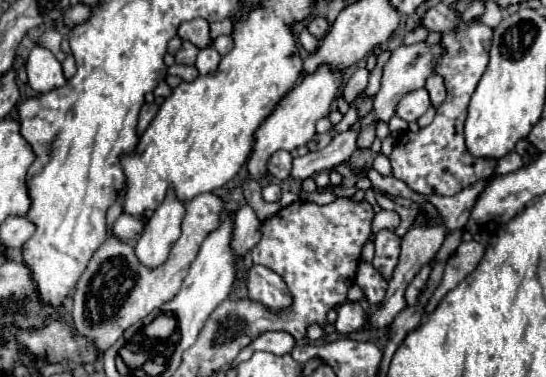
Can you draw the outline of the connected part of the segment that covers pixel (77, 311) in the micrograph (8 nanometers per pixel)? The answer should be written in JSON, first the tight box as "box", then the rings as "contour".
{"box":[72,187,224,354],"contour":[[[126,187],[120,192],[118,200],[110,206],[110,210],[106,214],[108,238],[90,258],[90,264],[88,264],[86,272],[80,276],[74,296],[72,296],[72,300],[74,300],[72,318],[74,318],[76,334],[88,338],[98,348],[98,354],[106,352],[124,334],[126,328],[140,322],[142,318],[152,314],[156,308],[160,308],[160,304],[166,304],[168,300],[172,300],[176,296],[182,280],[188,274],[192,260],[196,258],[196,254],[200,250],[200,244],[208,238],[210,232],[214,232],[220,226],[222,214],[224,214],[224,200],[220,196],[216,196],[212,192],[198,194],[192,202],[186,204],[186,214],[182,220],[182,236],[174,244],[166,264],[162,264],[154,270],[148,270],[140,264],[140,260],[136,258],[130,244],[112,236],[112,224],[122,214],[124,192],[126,192]]]}

